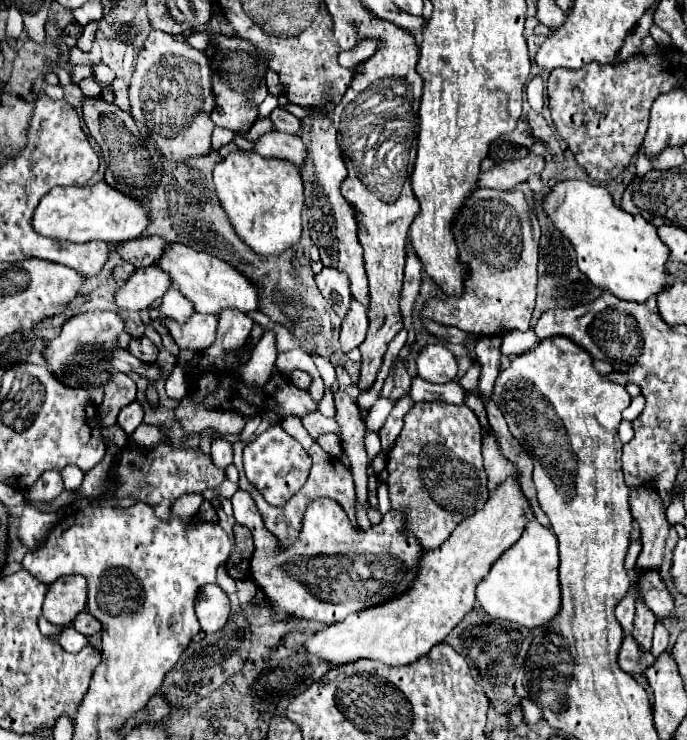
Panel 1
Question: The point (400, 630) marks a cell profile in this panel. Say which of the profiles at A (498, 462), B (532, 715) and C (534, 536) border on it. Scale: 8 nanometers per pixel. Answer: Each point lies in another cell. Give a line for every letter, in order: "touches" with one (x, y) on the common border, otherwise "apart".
A: touches (504, 482)
B: apart
C: touches (497, 560)

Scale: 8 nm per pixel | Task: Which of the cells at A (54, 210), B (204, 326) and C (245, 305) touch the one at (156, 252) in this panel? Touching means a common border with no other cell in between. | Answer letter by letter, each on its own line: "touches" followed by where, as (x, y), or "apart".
A: touches (131, 239)
B: apart
C: touches (164, 254)

